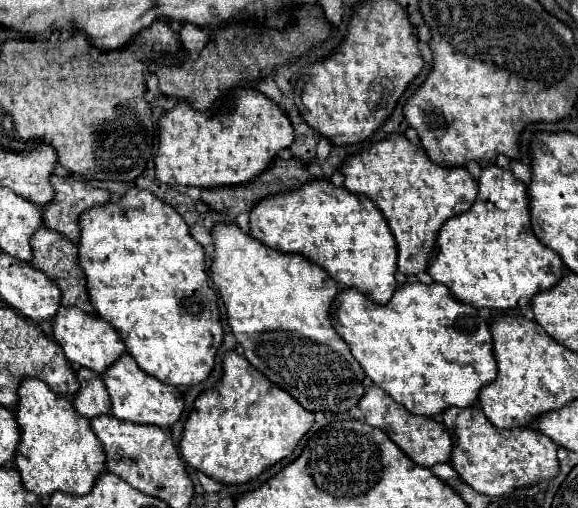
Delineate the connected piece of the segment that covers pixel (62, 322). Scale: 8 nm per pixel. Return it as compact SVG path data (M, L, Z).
M60 306L52 324L54 324L54 340L62 346L66 358L98 374L102 374L112 362L116 362L120 354L126 352L124 342L108 322L104 322L100 316L90 316L76 306Z

